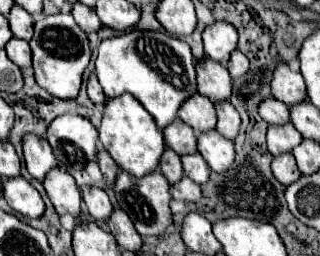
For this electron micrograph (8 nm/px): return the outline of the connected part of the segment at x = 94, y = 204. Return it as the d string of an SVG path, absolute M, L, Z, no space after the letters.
M81 187L83 201L87 205L87 211L95 221L107 221L113 213L113 205L107 197L107 193L99 187Z

